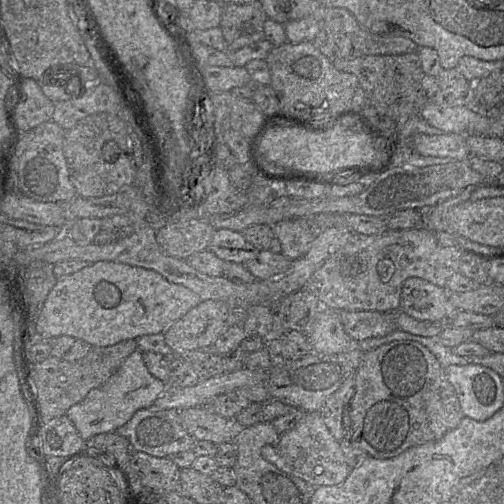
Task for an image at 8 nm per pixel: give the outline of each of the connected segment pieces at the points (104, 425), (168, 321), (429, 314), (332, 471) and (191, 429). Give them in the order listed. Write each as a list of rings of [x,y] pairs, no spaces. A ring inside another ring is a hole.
[[[135,350],[102,386],[89,391],[79,403],[70,407],[66,416],[86,441],[99,433],[116,432],[140,409],[148,408],[167,388],[167,384],[153,376],[143,360],[143,352]]]
[[[98,261],[57,278],[36,323],[37,337],[69,336],[91,347],[113,346],[129,339],[164,333],[202,299],[189,288],[174,284],[156,271],[113,261]]]
[[[411,277],[405,280],[402,286],[400,309],[417,320],[438,321],[451,317],[457,309],[451,303],[450,293],[445,287],[437,286],[427,280]]]
[[[307,412],[292,430],[280,435],[278,444],[262,447],[262,456],[283,472],[316,488],[343,483],[353,469],[345,459],[340,442],[333,437],[319,412]]]
[[[204,407],[180,410],[181,424],[196,440],[210,441],[216,445],[233,442],[244,427],[236,418],[226,418]]]

